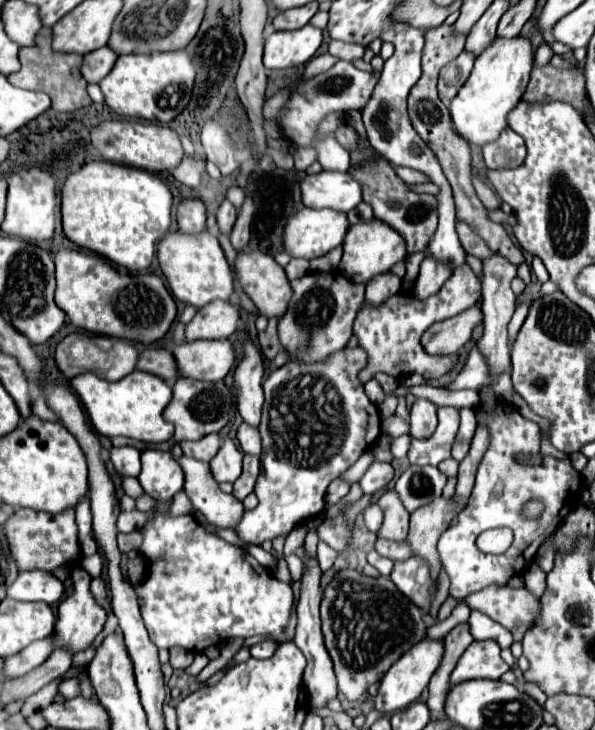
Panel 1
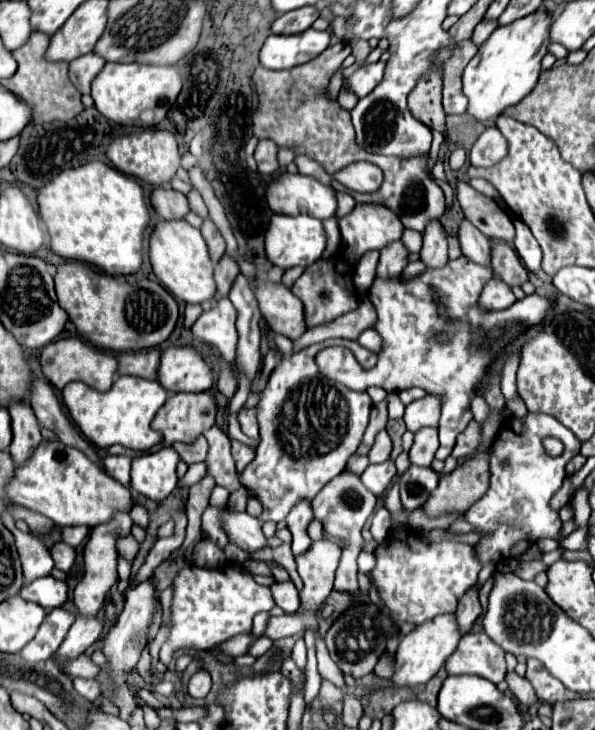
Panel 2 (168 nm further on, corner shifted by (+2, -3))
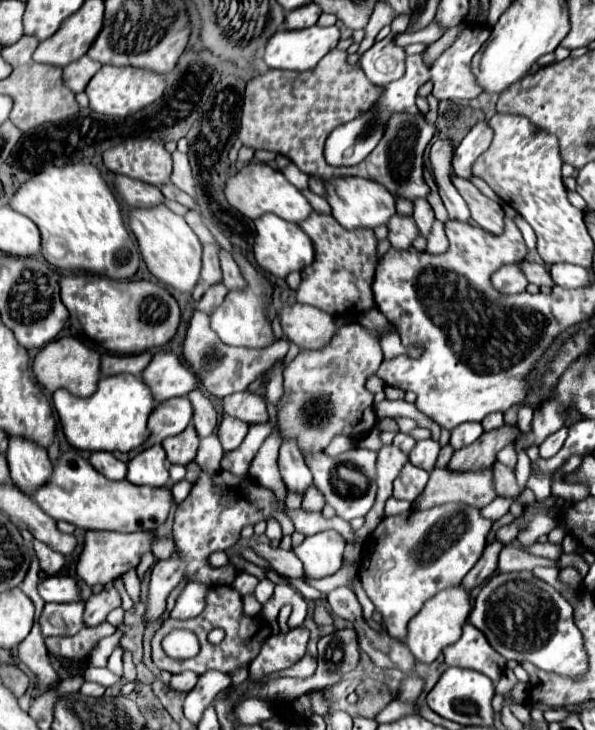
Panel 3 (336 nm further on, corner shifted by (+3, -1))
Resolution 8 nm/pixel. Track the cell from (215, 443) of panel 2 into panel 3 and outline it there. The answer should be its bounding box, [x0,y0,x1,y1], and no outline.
[188,389,218,437]

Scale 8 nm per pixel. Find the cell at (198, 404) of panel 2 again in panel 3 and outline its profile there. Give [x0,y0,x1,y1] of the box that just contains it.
[144,397,192,447]

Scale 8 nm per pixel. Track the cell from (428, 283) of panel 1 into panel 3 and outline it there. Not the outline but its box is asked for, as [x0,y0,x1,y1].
[412,199,436,239]

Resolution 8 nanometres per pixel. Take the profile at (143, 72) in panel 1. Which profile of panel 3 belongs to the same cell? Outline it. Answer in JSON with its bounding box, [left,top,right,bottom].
[86,65,166,117]

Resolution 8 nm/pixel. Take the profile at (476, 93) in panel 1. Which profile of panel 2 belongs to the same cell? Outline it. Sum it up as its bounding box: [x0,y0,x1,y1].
[463,7,555,121]

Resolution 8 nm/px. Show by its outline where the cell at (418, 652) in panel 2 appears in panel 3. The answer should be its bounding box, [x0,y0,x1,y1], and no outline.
[406,587,470,665]

